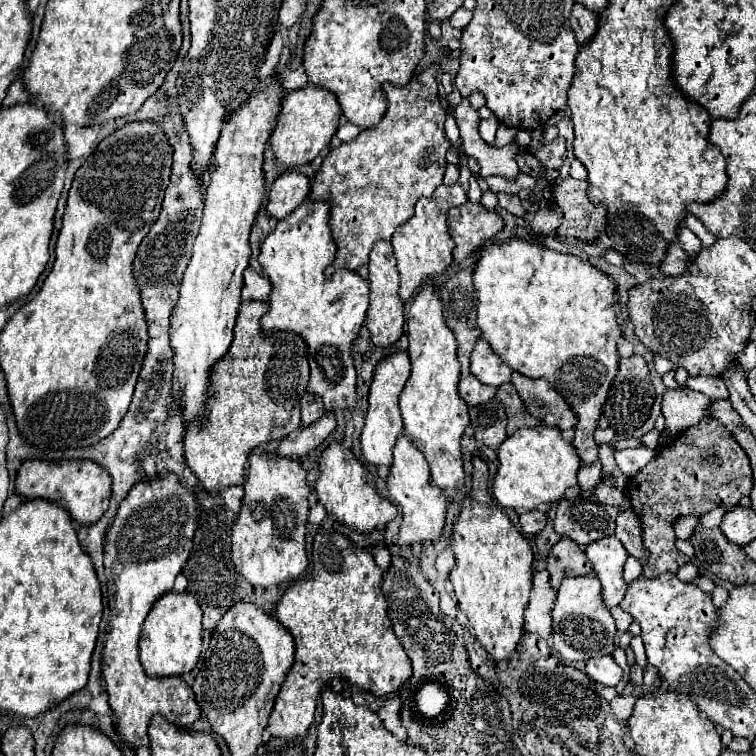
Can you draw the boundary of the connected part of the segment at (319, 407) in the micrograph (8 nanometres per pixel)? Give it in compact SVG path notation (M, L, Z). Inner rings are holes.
M304 394L302 396L302 406L300 406L300 412L302 412L302 426L308 426L312 422L316 422L322 414L324 414L324 404L320 400L320 396L316 394Z

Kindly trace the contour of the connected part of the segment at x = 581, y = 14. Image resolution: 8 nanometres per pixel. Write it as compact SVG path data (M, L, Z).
M576 2L570 12L570 24L572 24L572 30L576 32L578 44L586 44L596 34L598 16L592 10L588 10L586 6Z

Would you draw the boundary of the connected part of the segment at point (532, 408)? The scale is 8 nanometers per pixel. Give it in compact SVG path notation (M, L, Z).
M512 372L512 384L528 414L540 418L542 424L556 426L560 430L570 430L576 426L576 416L546 380L532 380L520 372Z

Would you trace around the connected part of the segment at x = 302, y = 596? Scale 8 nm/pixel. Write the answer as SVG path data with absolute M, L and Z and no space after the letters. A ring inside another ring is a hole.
M318 532L312 544L312 574L298 582L292 582L282 598L276 604L276 618L288 628L296 642L294 664L286 674L286 680L276 696L274 710L270 714L268 730L274 736L294 738L304 736L314 722L316 698L326 682L334 676L344 676L350 684L364 688L366 692L384 698L390 692L396 692L412 674L410 658L404 652L400 640L392 630L392 622L386 614L386 598L382 594L382 570L376 566L372 554L368 550L356 548L352 540L338 532Z

